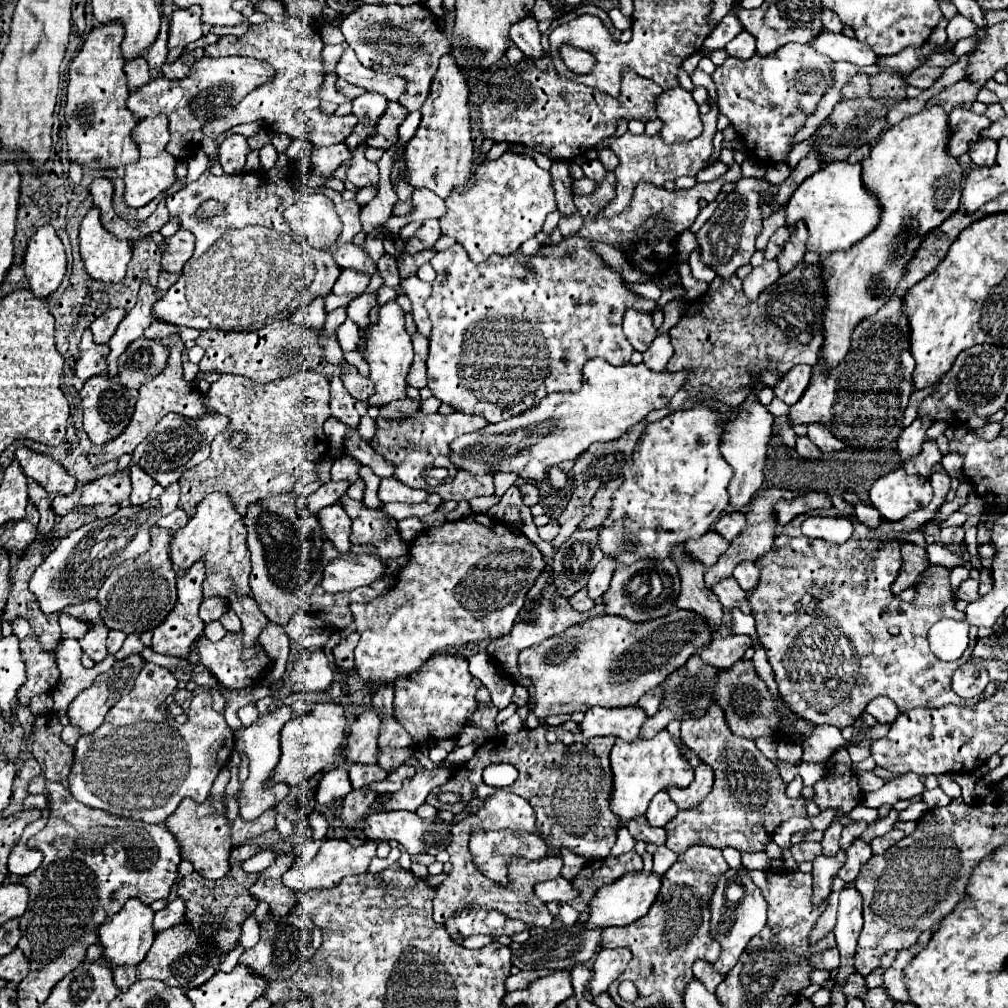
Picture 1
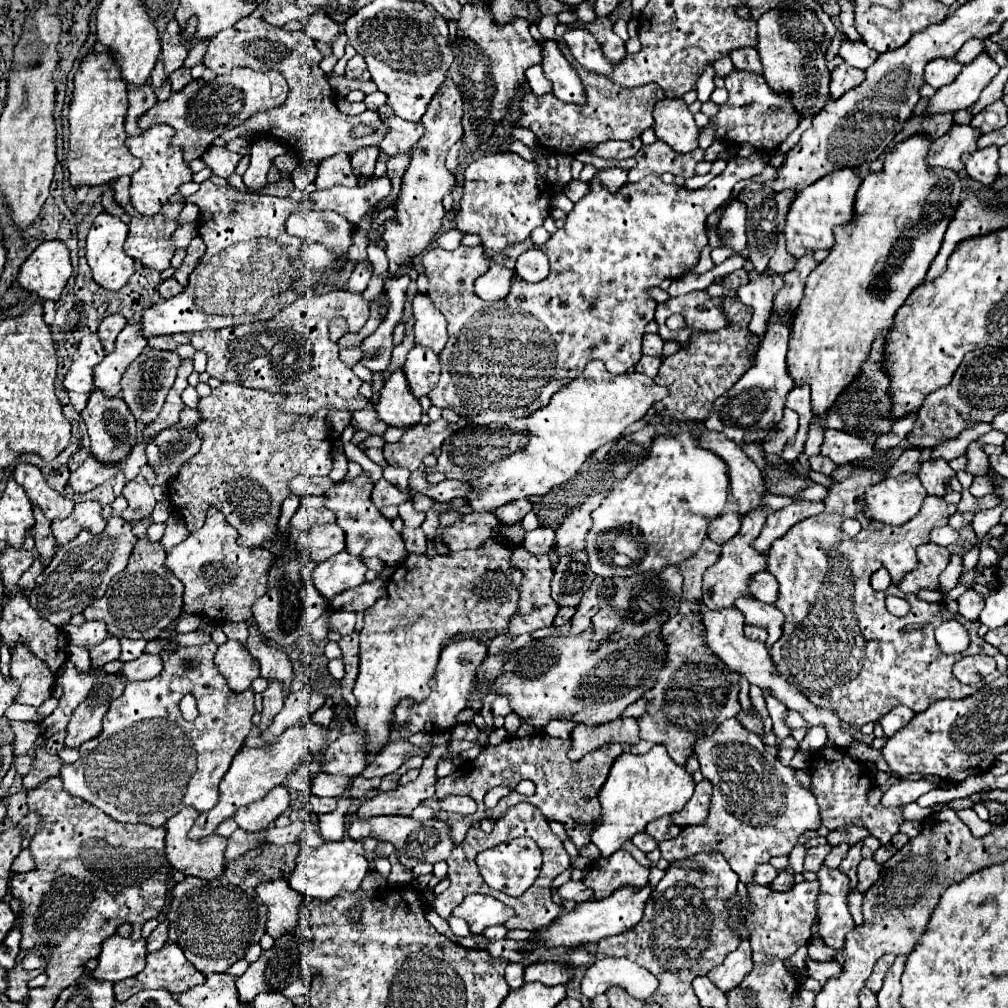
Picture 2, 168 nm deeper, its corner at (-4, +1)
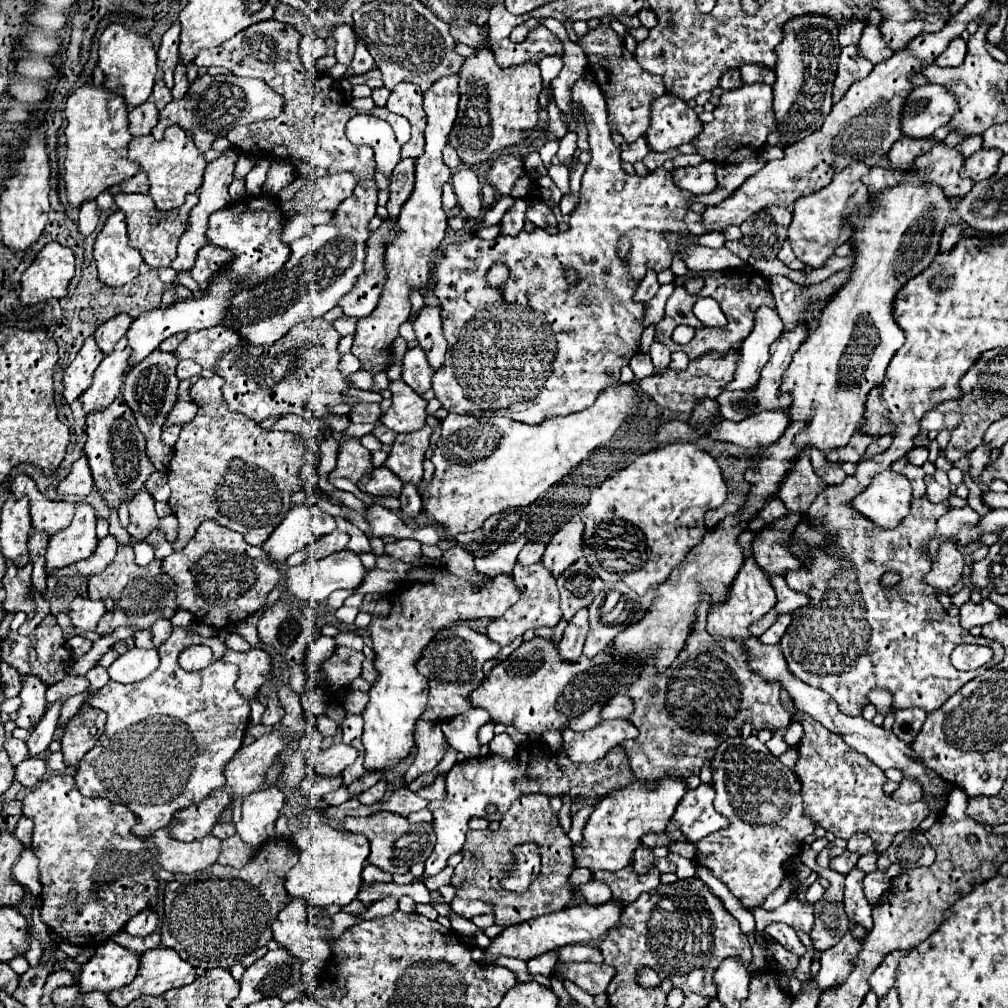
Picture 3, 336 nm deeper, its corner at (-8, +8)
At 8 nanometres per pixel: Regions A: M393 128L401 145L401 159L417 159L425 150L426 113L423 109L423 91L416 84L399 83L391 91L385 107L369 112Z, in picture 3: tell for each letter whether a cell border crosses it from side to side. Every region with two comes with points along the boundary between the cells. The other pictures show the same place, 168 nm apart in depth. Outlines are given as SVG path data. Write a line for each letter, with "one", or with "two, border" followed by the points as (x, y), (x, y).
A: two, border (384, 107), (402, 116), (410, 125), (410, 137), (401, 146)

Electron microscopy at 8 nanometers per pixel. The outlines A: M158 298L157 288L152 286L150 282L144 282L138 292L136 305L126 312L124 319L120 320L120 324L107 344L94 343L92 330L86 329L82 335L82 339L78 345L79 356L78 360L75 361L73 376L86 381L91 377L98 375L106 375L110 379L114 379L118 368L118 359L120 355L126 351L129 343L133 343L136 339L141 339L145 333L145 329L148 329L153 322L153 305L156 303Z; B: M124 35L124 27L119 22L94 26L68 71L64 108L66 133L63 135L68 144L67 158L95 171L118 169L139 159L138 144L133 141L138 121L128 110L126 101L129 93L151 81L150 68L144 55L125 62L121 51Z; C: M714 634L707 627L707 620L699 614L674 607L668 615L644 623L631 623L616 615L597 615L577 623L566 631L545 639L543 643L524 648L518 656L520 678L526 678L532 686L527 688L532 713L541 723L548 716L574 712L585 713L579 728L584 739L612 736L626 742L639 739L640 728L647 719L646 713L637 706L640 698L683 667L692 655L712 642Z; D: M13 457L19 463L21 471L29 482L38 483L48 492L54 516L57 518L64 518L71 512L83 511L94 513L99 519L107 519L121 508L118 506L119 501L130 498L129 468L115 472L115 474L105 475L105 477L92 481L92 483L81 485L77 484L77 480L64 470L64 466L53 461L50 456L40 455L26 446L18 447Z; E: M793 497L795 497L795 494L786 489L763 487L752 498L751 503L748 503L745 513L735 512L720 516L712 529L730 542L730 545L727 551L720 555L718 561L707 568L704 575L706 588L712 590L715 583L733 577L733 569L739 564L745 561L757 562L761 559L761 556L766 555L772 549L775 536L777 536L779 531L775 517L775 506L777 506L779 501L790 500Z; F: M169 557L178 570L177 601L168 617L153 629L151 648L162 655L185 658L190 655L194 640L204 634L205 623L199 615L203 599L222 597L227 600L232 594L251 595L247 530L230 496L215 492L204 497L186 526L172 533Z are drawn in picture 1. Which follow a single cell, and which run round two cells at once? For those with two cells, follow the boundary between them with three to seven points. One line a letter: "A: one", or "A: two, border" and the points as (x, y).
A: two, border (107, 343), (109, 350), (105, 357), (105, 373)
B: two, border (125, 62), (123, 73), (129, 92)
C: two, border (636, 706), (606, 708), (596, 705), (592, 706), (585, 713)
D: two, border (77, 484), (68, 494), (55, 494), (51, 498)
E: two, border (745, 513), (745, 525), (742, 530), (728, 541)
F: two, border (178, 572), (186, 570), (200, 559), (202, 561), (204, 568), (201, 589), (203, 598)

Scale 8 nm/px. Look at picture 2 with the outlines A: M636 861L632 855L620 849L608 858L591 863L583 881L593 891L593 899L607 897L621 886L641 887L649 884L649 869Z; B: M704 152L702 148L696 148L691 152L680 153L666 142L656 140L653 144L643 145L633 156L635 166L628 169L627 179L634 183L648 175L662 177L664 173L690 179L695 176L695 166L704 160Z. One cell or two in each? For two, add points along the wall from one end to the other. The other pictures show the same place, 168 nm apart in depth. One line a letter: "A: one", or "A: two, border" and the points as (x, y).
A: one
B: one

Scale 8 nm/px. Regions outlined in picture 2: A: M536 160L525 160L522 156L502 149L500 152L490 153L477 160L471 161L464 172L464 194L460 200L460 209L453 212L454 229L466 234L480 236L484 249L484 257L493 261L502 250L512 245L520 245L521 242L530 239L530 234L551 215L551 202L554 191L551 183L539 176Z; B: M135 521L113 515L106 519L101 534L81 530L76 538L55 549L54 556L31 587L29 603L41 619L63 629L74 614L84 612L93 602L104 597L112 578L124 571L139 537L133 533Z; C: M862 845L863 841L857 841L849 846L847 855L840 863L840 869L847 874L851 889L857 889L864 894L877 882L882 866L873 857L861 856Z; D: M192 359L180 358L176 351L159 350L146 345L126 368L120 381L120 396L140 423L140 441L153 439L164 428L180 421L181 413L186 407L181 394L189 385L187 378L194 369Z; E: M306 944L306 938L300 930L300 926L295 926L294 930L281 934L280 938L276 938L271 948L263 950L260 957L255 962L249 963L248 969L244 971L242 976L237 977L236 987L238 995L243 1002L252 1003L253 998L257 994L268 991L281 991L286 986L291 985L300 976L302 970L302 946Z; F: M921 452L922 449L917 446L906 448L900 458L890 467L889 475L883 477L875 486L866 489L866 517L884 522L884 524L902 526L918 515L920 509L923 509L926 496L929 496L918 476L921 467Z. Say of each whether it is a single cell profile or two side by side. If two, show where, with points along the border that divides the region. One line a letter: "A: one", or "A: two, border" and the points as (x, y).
A: one
B: one
C: two, border (863, 857), (856, 866), (855, 888)
D: two, border (182, 358), (177, 367), (173, 382), (156, 416), (151, 421), (140, 425)
E: one
F: two, border (889, 475), (894, 476), (904, 472), (911, 472), (917, 475)

